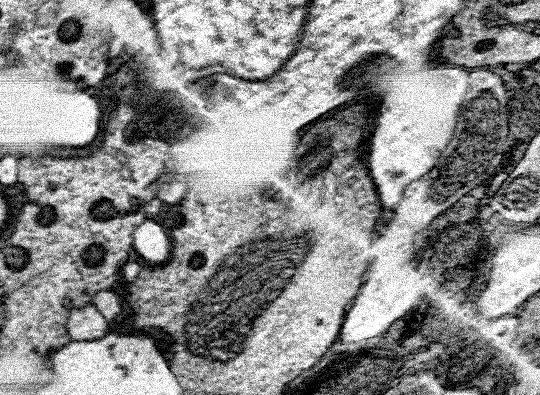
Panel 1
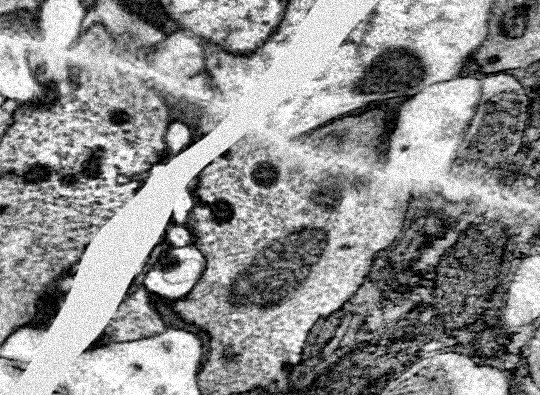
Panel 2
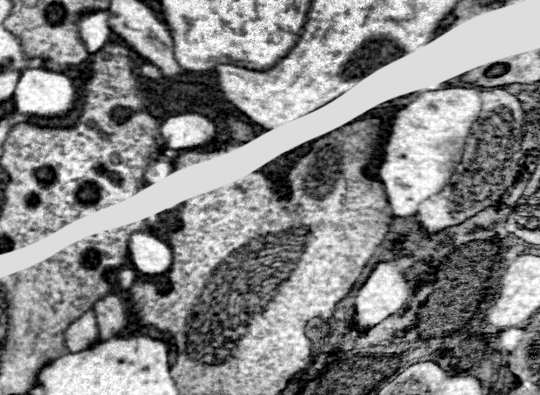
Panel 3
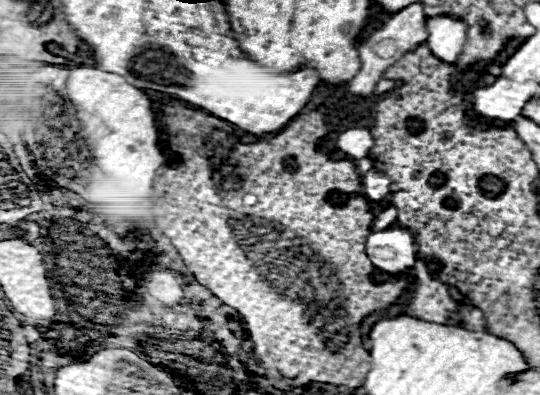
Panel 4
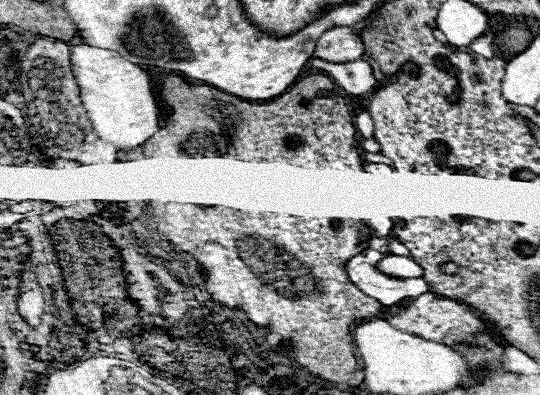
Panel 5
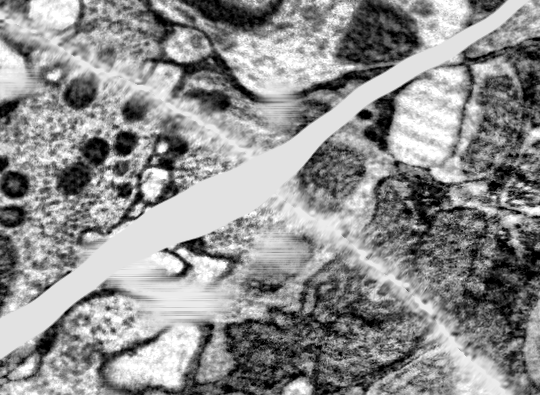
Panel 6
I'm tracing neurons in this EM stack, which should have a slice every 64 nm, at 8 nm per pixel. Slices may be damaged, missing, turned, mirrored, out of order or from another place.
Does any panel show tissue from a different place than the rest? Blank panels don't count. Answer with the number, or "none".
none

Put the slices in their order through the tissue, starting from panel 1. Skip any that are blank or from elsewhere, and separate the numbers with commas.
1, 3, 4, 2, 5, 6

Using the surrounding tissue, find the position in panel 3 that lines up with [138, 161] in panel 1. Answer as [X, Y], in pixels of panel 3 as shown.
[126, 142]

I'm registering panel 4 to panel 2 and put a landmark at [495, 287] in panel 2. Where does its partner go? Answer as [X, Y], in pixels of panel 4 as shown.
[61, 277]

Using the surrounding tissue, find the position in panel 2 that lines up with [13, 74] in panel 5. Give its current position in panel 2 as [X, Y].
[536, 104]

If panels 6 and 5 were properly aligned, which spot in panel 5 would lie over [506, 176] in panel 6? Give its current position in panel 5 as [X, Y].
[38, 147]

